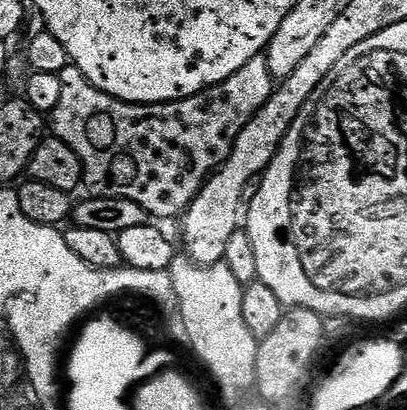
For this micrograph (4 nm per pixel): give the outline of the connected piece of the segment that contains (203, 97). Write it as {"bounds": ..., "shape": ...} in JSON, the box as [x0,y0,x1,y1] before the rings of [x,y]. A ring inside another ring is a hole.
{"bounds":[51,55,275,221],"shape":[[[264,55],[251,58],[247,66],[231,74],[231,78],[222,84],[167,104],[129,104],[126,100],[116,100],[90,84],[89,79],[72,66],[64,68],[59,75],[63,94],[59,106],[55,106],[51,114],[51,132],[56,139],[75,150],[85,171],[83,184],[86,189],[89,187],[88,195],[130,200],[158,221],[180,217],[188,209],[190,202],[200,194],[207,177],[216,172],[231,154],[235,138],[239,138],[243,126],[255,118],[257,111],[271,98],[275,87]]]}

